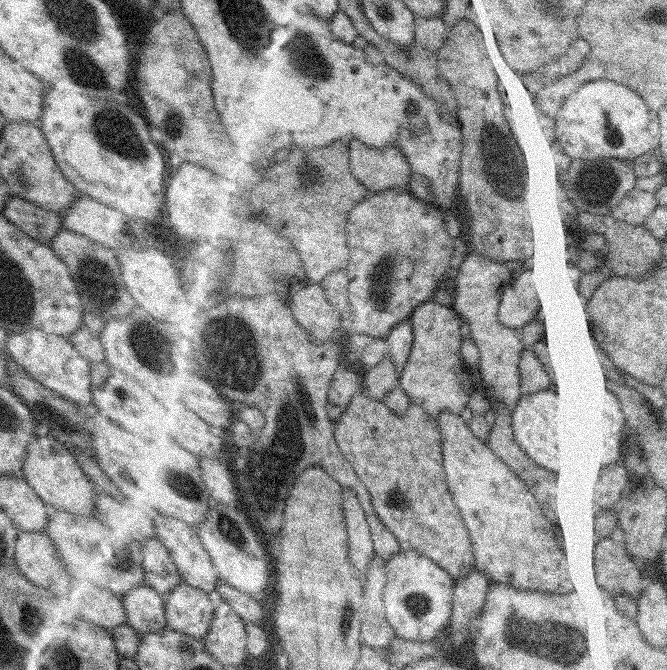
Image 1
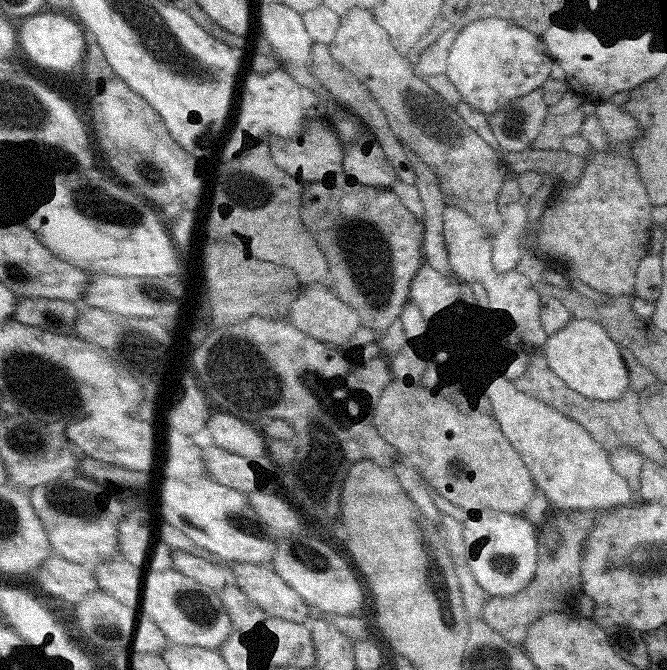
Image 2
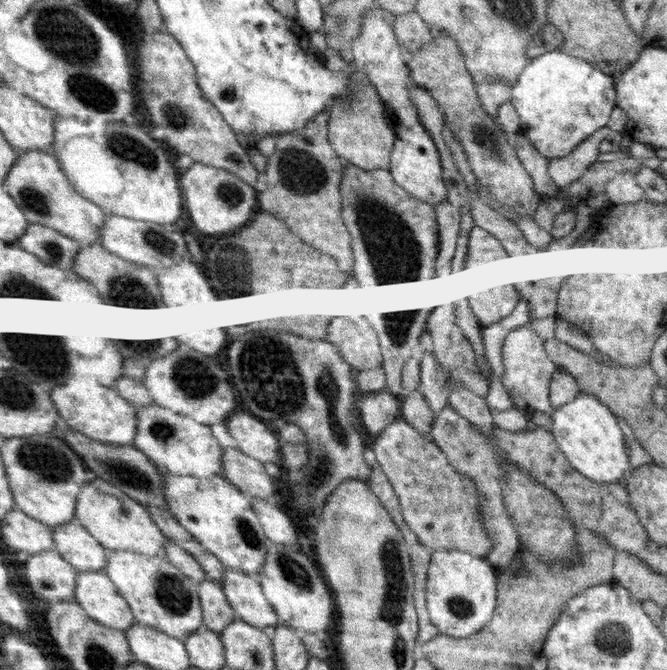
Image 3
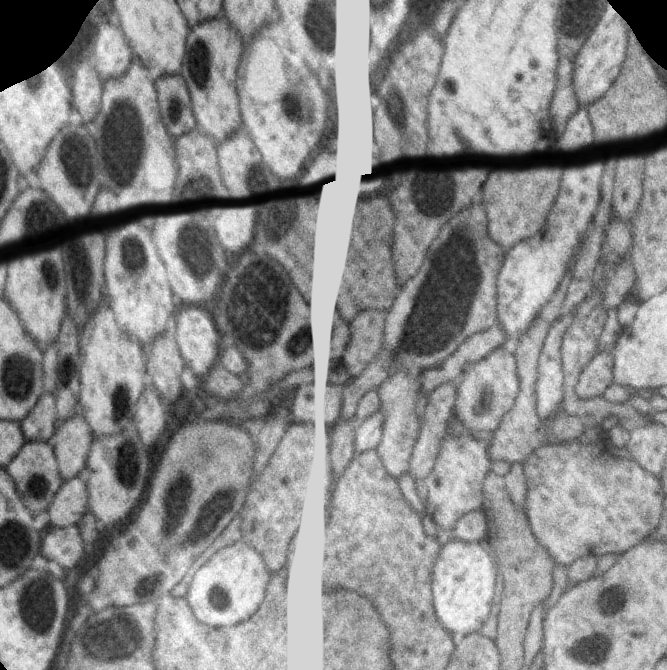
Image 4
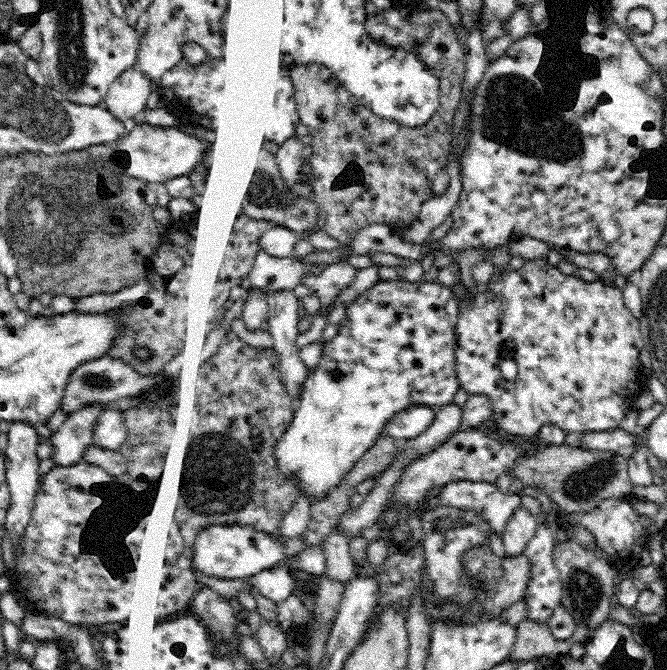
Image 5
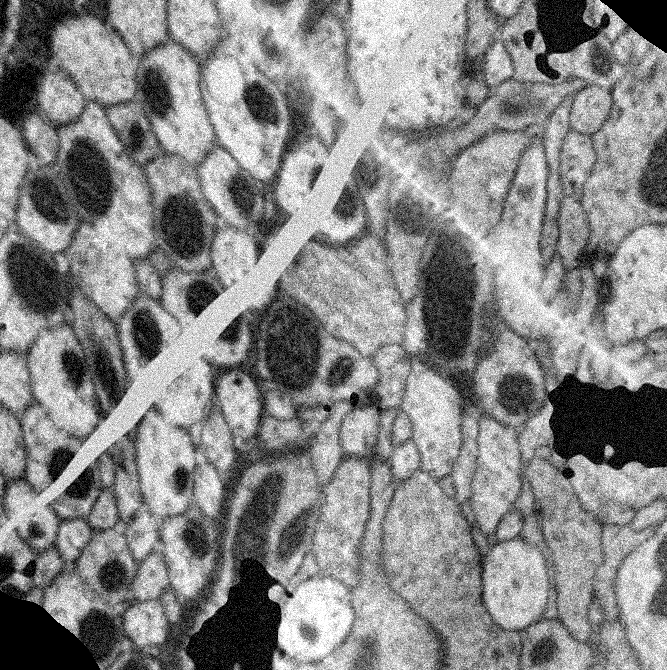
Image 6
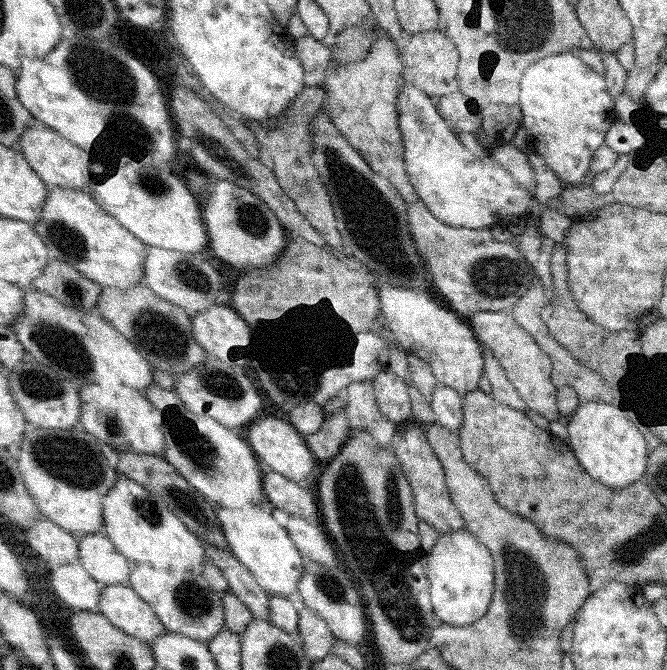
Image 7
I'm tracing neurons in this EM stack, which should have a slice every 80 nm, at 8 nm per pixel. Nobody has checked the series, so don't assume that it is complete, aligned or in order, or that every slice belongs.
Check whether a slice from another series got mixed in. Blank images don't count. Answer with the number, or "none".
5

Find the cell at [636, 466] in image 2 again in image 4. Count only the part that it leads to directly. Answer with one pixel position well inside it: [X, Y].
[331, 637]

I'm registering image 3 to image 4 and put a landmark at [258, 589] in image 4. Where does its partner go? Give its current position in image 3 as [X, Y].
[483, 572]

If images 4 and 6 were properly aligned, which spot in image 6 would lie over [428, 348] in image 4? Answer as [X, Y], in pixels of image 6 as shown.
[446, 361]

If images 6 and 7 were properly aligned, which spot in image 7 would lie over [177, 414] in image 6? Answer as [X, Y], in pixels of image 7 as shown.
[227, 485]

